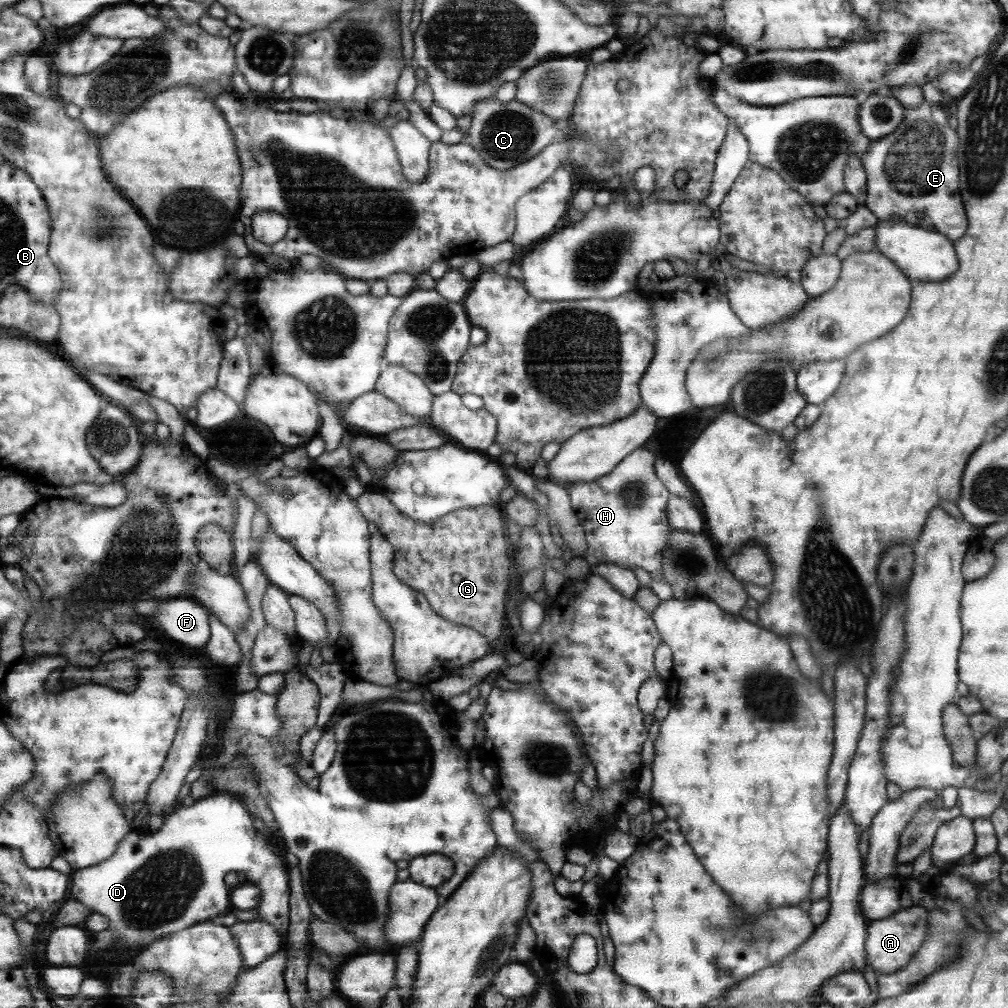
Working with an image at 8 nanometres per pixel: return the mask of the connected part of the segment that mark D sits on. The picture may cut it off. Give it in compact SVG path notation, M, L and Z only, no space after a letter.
M225 790L195 801L191 806L177 806L164 816L163 825L158 830L132 829L110 860L73 873L70 895L110 918L109 930L117 934L111 948L128 953L128 948L132 946L148 946L172 933L198 925L198 922L228 914L234 906L226 876L238 872L245 872L246 882L261 890L261 903L255 909L261 916L259 920L275 926L284 939L291 928L291 870L288 858L285 852L281 852L281 845L271 842L270 835L266 835L257 818L251 816L239 795Z

